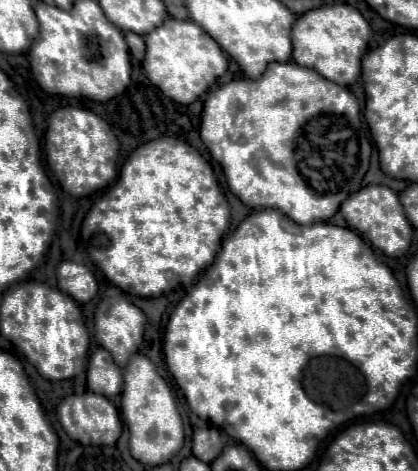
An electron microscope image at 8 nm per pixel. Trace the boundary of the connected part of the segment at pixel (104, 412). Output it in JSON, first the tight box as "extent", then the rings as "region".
{"extent":[58,393,122,446],"region":[[[82,393],[82,395],[70,395],[63,399],[58,408],[58,420],[64,427],[64,431],[82,445],[110,446],[116,445],[118,437],[122,435],[122,421],[118,415],[118,409],[112,401],[108,401],[104,395],[96,393]]]}

